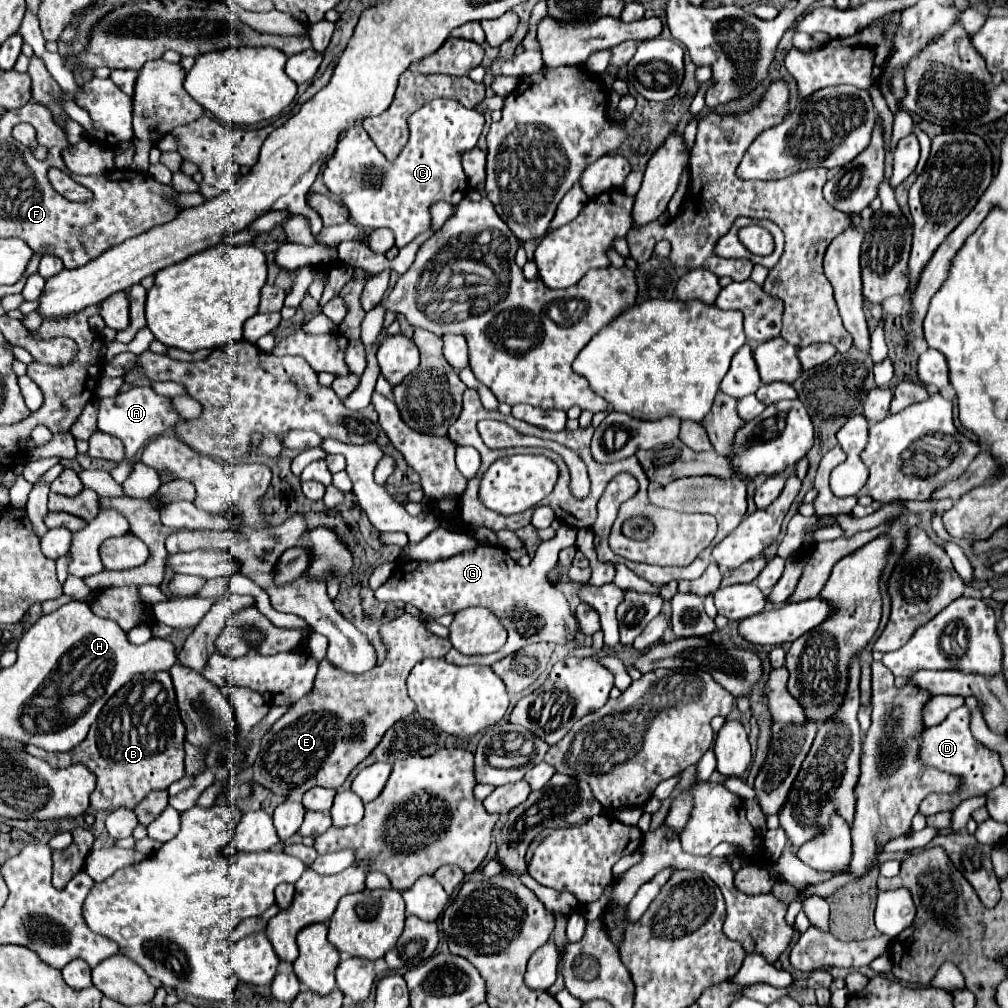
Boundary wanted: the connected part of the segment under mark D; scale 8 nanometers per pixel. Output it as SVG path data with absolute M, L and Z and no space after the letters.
M959 707L947 715L947 719L935 727L927 727L921 733L921 747L919 747L919 761L925 767L935 767L939 771L949 771L953 775L963 777L963 787L955 795L943 795L943 793L929 793L921 805L919 813L923 817L929 817L939 811L955 811L957 805L973 795L985 795L985 791L995 789L1003 781L1003 765L997 751L987 749L981 745L969 731L969 709Z

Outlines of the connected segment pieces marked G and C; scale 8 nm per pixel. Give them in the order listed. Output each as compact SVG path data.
M559 529L553 539L541 543L541 549L527 567L513 561L499 545L477 545L473 551L453 555L441 563L403 563L395 569L391 579L375 591L375 599L387 603L409 603L433 619L445 613L457 613L467 607L485 607L495 613L509 633L505 647L491 655L475 656L463 655L451 648L445 659L458 666L491 666L491 663L519 651L521 647L539 641L561 645L567 641L579 643L579 621L571 611L569 601L545 577L545 573L557 565L559 551L575 545L575 537L577 529Z
M435 99L409 117L411 135L409 135L407 145L401 149L401 153L397 155L395 161L389 161L379 151L379 147L371 141L367 131L363 131L361 125L355 125L345 135L341 135L337 151L329 159L329 163L323 171L323 181L325 181L327 189L345 203L345 207L349 209L349 213L357 225L371 227L371 229L389 227L395 233L395 245L401 249L407 243L411 243L417 235L421 235L429 229L429 223L431 223L429 205L431 203L437 203L437 201L459 203L463 197L467 197L469 181L461 167L461 157L463 157L463 153L471 151L477 145L483 125L485 125L485 119L481 113L467 109L461 103L453 103L449 99Z

